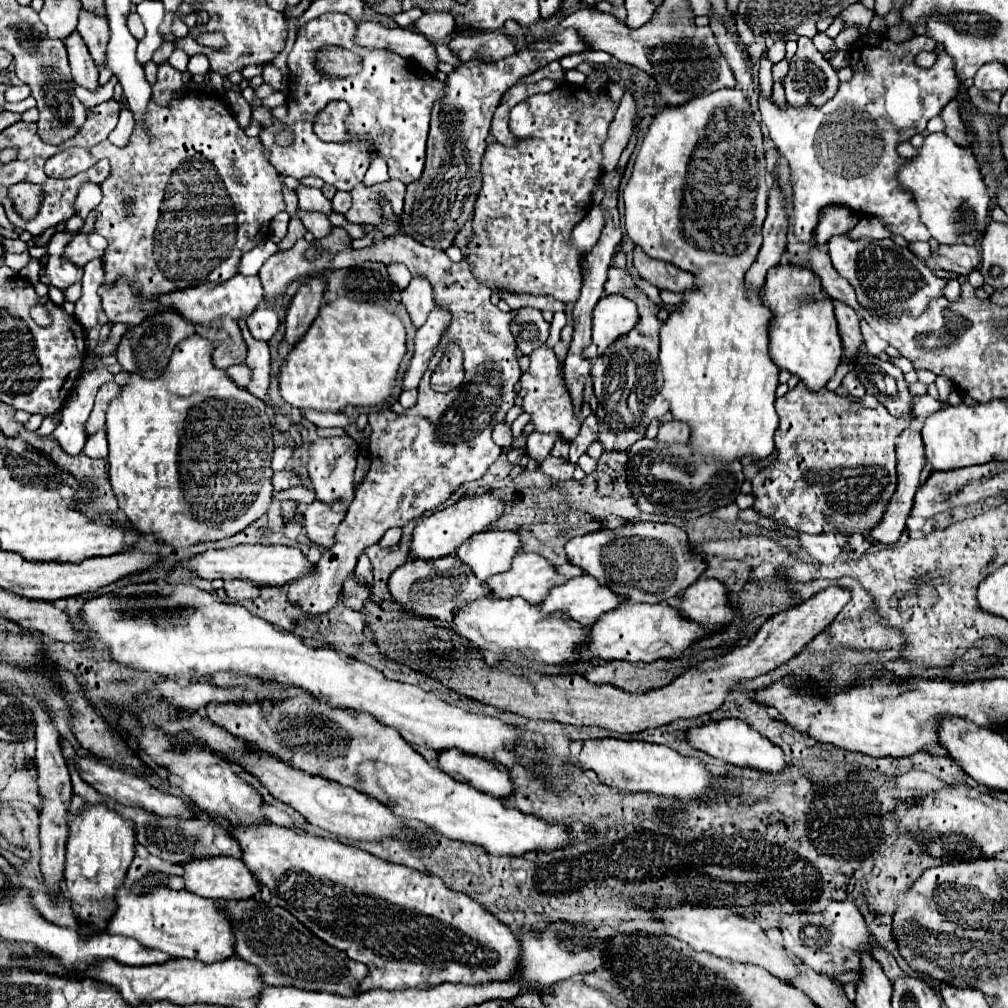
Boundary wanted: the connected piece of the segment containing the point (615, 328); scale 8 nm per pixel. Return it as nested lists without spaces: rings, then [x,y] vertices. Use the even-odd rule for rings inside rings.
[[[621,294],[603,296],[593,310],[593,336],[583,356],[587,360],[601,356],[611,342],[635,328],[637,320],[637,306],[631,300]]]

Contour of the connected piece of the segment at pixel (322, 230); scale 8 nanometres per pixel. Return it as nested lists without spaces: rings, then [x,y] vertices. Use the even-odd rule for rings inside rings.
[[[299,210],[299,216],[301,216],[305,228],[307,228],[315,238],[325,238],[325,236],[329,236],[331,230],[333,230],[333,224],[329,222],[329,218],[323,216],[323,214],[319,214],[319,212],[311,212],[311,214],[309,214],[309,212]]]

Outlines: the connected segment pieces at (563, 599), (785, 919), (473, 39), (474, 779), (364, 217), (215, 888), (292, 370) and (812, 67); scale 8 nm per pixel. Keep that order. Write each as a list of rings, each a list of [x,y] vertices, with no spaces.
[[[589,574],[571,578],[567,584],[555,586],[549,596],[543,600],[541,610],[549,612],[567,612],[573,620],[583,626],[595,624],[609,610],[617,610],[625,598],[619,598],[609,586],[597,582]]]
[[[831,902],[819,914],[783,914],[779,930],[783,934],[783,946],[795,960],[815,968],[817,972],[825,972],[829,978],[841,984],[855,984],[859,980],[857,950],[871,952],[867,946],[869,930],[853,902]]]
[[[503,32],[457,34],[451,38],[449,48],[461,62],[467,62],[471,58],[499,60],[515,52],[515,42]]]
[[[441,750],[439,768],[453,780],[471,784],[473,788],[493,794],[495,798],[503,798],[513,792],[507,770],[501,770],[495,762],[471,758],[471,754],[463,754],[463,750]]]
[[[389,180],[375,186],[357,184],[353,190],[353,206],[345,218],[353,224],[375,226],[383,236],[399,230],[399,218],[403,212],[405,184]]]
[[[219,856],[219,858],[205,858],[205,860],[193,860],[181,864],[185,868],[185,888],[197,896],[203,898],[213,898],[213,900],[243,900],[243,898],[253,898],[261,888],[259,880],[255,874],[235,858]]]
[[[339,296],[321,306],[311,328],[281,362],[281,396],[295,408],[319,412],[341,412],[345,406],[385,406],[393,394],[403,356],[405,326],[395,314],[373,302],[355,302]]]
[[[799,38],[799,50],[789,62],[789,74],[783,80],[785,96],[791,106],[823,106],[839,88],[839,78],[829,60],[813,46],[809,38]]]

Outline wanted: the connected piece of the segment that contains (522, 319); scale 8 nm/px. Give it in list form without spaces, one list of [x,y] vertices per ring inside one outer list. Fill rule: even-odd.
[[[521,308],[517,318],[511,322],[511,332],[521,354],[529,356],[531,350],[537,350],[541,344],[545,344],[549,336],[549,324],[539,310]]]

